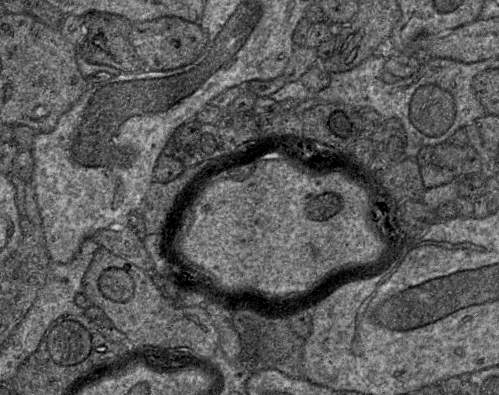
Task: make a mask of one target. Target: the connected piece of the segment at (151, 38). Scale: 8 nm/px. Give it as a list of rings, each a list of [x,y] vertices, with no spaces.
[[[160,17],[132,23],[129,41],[145,70],[161,71],[176,69],[195,61],[207,45],[207,34],[199,22],[189,22],[179,17]]]

